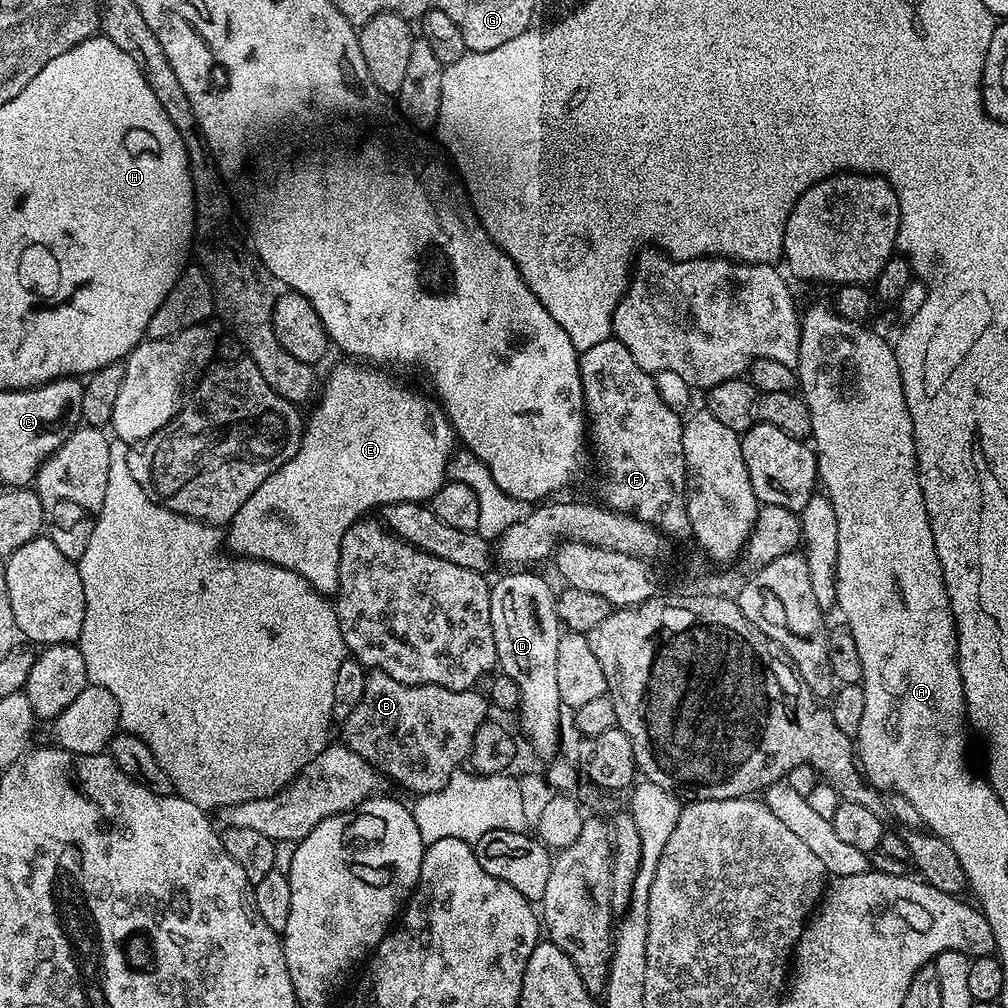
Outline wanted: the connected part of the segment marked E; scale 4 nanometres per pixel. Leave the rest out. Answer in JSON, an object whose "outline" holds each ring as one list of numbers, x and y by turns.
{"outline":[[364,362,344,363,348,364,338,365,325,380,323,377,316,409,309,416,307,413,294,458,270,474,270,478,242,502,242,510,234,514,226,528,227,547,232,547,237,557,265,560,294,570,294,574,310,582,314,591,325,594,335,593,338,586,338,554,348,527,367,517,371,508,398,502,431,501,433,494,446,483,448,463,454,455,452,447,458,444,448,416,431,395,423,396,395,384,384,373,387,371,379,367]]}

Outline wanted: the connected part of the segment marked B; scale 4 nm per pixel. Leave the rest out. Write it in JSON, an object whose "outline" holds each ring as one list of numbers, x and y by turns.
{"outline":[[372,670,367,673,365,689,362,690,353,713,342,724,342,742,350,750,354,750,358,758,376,769,381,777,388,779,389,776,394,783,401,784,411,794,425,796,442,790,442,786,446,786,446,782,450,782,452,775,467,761,474,734,478,734,478,726,482,726,489,716,489,701,480,690,459,692,433,684,403,684]]}

